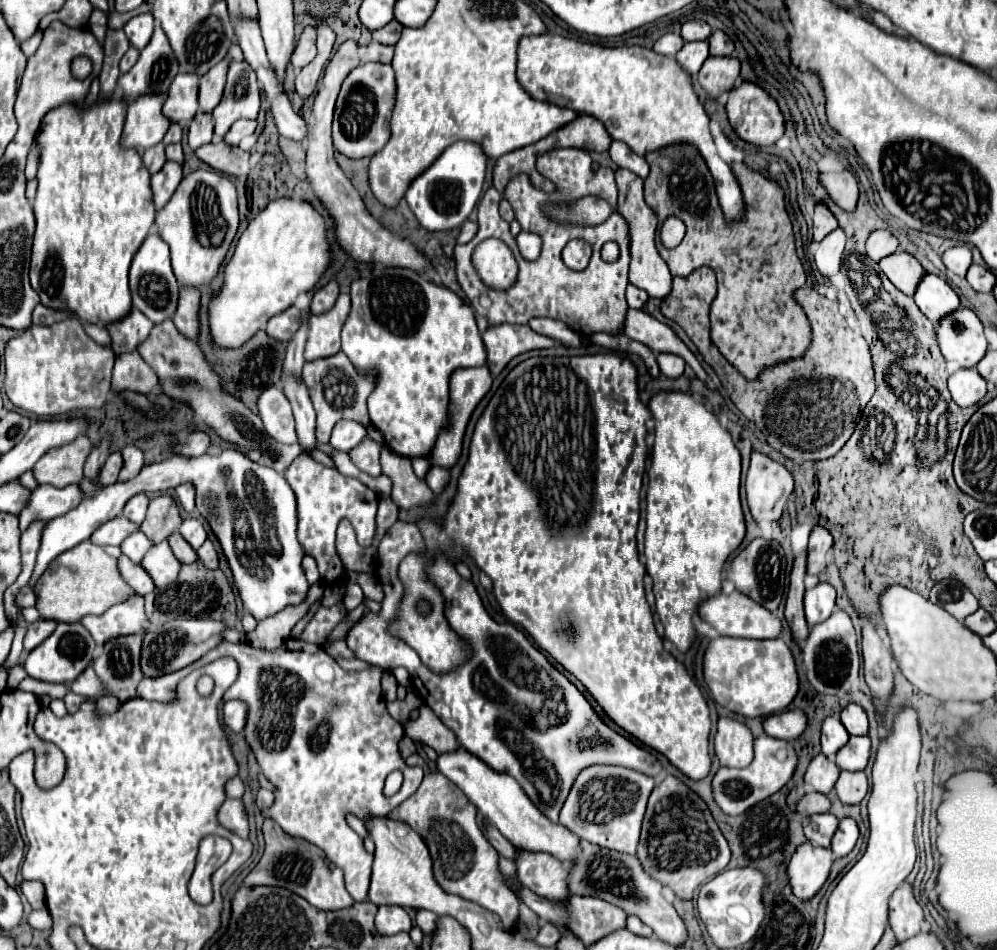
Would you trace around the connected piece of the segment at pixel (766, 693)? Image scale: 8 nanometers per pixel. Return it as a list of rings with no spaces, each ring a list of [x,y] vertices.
[[[722,636],[710,642],[704,656],[704,676],[712,698],[742,716],[766,716],[788,708],[800,688],[796,660],[782,638],[744,640]]]

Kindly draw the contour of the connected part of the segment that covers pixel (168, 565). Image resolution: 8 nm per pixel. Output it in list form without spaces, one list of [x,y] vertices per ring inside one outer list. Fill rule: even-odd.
[[[168,542],[154,544],[146,556],[140,560],[140,566],[150,574],[156,588],[164,588],[176,580],[176,574],[180,572],[180,562],[174,558]]]

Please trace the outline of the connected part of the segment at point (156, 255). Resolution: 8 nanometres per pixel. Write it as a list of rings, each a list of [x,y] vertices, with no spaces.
[[[152,230],[146,236],[142,246],[134,254],[128,276],[130,276],[130,294],[132,294],[134,308],[138,308],[142,314],[146,314],[154,324],[172,318],[172,314],[176,310],[176,302],[178,302],[178,282],[176,282],[172,266],[170,266],[170,248],[158,236],[158,232]]]

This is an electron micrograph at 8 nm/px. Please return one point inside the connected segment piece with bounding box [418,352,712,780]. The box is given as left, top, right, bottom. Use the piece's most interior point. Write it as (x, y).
(548, 503)

